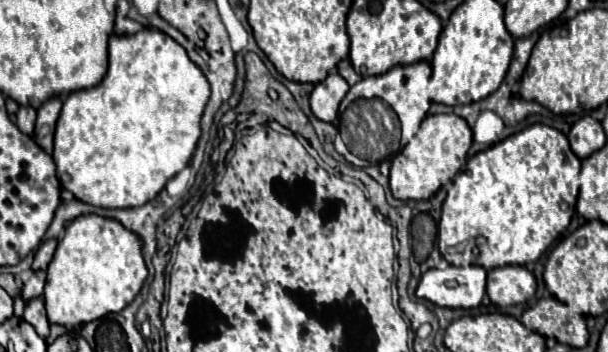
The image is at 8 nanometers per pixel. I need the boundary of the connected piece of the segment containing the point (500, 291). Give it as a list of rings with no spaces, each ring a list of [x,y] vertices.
[[[503,266],[487,272],[487,294],[495,306],[527,302],[535,288],[535,276],[525,266]]]

